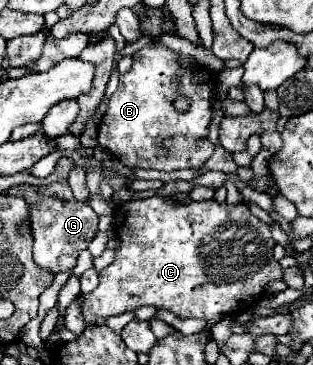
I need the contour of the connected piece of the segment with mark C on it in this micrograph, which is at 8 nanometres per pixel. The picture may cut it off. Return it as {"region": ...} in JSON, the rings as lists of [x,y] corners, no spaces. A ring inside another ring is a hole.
{"region":[[[149,197],[149,199],[133,199],[127,203],[121,203],[115,207],[113,211],[113,231],[117,233],[121,245],[119,249],[115,249],[115,261],[99,271],[99,285],[95,291],[83,295],[83,317],[85,323],[95,323],[97,317],[111,317],[111,315],[119,315],[125,311],[137,311],[143,305],[153,305],[153,307],[161,307],[167,309],[171,313],[175,313],[177,317],[197,317],[197,319],[207,319],[209,323],[217,323],[223,315],[237,315],[237,303],[245,303],[245,301],[259,301],[265,293],[267,283],[281,279],[281,265],[279,261],[273,259],[273,247],[275,241],[271,239],[271,229],[267,223],[259,221],[245,203],[237,203],[237,205],[227,205],[227,203],[217,203],[215,199],[211,201],[191,201],[187,205],[183,203],[171,203],[165,197]]]}

